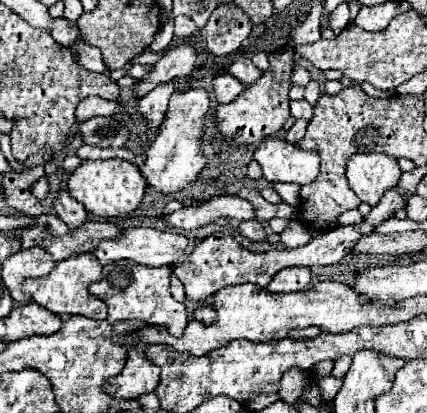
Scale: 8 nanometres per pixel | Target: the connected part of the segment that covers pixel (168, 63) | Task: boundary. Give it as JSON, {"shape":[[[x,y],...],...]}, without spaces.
{"shape":[[[180,44],[166,52],[166,56],[154,64],[154,70],[142,78],[142,84],[134,88],[136,96],[144,96],[150,92],[158,82],[174,80],[178,76],[188,76],[196,68],[198,52],[192,44]]]}

